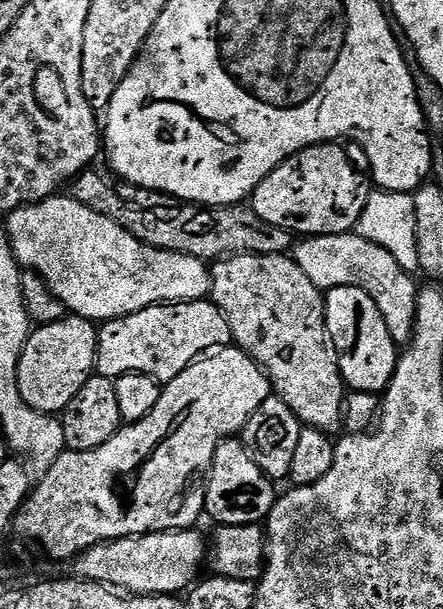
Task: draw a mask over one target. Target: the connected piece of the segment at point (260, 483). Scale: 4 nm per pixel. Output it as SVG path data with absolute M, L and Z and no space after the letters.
M237 437L225 438L216 448L216 456L212 456L212 468L206 480L206 509L205 517L211 518L211 523L220 526L239 526L252 524L253 526L265 523L269 518L275 502L278 501L279 491L274 491L275 479L269 478L262 469L252 460L246 445Z

